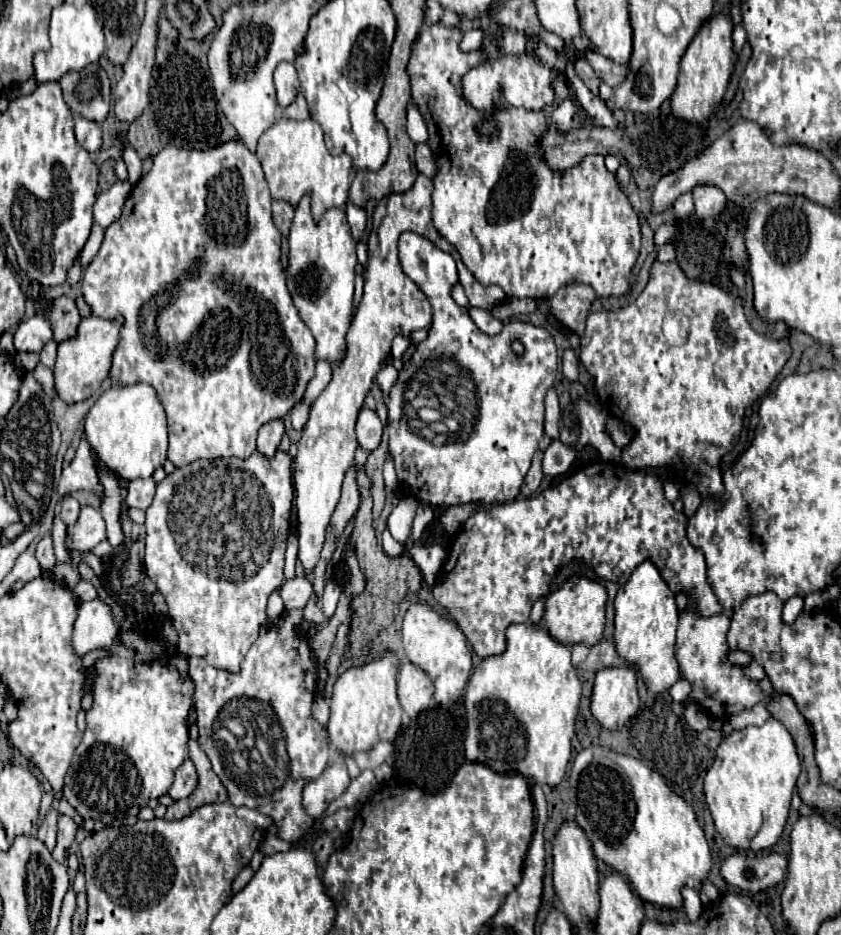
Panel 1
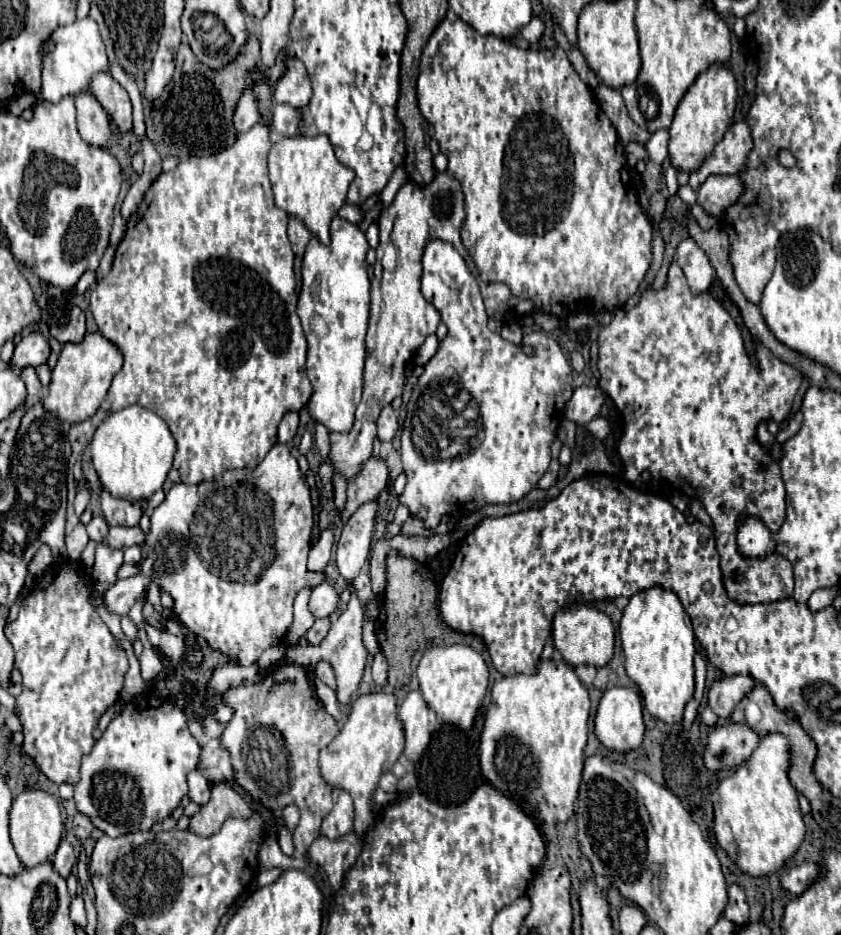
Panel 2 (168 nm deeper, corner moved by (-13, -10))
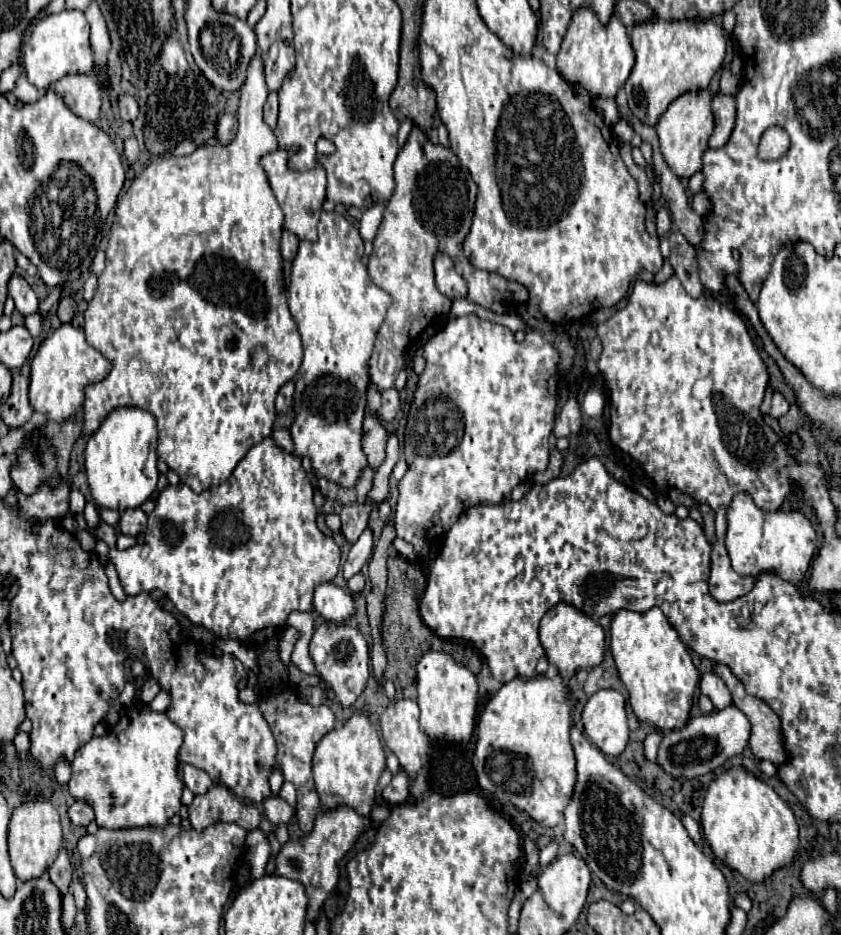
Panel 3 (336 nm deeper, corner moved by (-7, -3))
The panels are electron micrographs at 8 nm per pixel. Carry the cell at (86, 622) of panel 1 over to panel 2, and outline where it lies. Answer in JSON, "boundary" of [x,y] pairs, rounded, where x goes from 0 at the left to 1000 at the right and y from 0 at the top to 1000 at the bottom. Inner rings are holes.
{"boundary":[[[327,475],[303,503],[268,505],[253,516],[232,520],[218,516],[208,518],[199,526],[196,535],[182,545],[180,563],[182,565],[177,567],[172,580],[175,597],[165,601],[165,612],[161,616],[139,620],[127,631],[127,652],[149,659],[156,648],[175,635],[177,625],[184,622],[208,642],[208,655],[227,676],[241,680],[251,693],[263,695],[275,708],[287,712],[303,710],[308,702],[325,691],[325,687],[332,689],[332,684],[337,684],[348,665],[348,642],[353,633],[365,627],[375,629],[389,620],[386,612],[365,610],[372,567],[372,537],[363,507],[356,503],[353,492],[344,486],[341,475]]]}

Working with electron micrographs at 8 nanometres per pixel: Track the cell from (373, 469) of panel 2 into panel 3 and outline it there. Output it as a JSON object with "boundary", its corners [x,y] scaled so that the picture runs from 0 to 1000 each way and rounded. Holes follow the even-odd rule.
{"boundary":[[[434,444],[432,450],[432,484],[436,487],[439,499],[448,502],[453,493],[458,491],[458,474],[460,474],[460,461],[453,455],[451,446]]]}

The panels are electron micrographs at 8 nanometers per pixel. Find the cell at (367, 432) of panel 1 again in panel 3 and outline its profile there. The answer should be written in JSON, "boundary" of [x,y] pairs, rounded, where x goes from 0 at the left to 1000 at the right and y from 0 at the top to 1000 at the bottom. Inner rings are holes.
{"boundary":[[[460,416],[453,420],[453,437],[451,437],[451,446],[455,452],[467,450],[470,442],[474,437],[474,420],[472,416]]]}

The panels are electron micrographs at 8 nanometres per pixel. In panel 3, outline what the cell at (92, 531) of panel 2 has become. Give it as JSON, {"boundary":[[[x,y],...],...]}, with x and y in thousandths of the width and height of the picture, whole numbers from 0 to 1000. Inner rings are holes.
{"boundary":[[[118,559],[118,564],[115,564],[115,574],[118,574],[120,579],[125,579],[130,585],[134,585],[134,583],[137,583],[137,576],[139,576],[137,566],[134,566],[132,561],[127,561],[127,559]]]}

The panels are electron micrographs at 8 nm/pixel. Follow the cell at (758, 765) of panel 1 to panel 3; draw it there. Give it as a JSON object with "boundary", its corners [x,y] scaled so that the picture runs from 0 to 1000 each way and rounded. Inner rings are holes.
{"boundary":[[[869,820],[843,840],[836,855],[834,887],[850,917],[891,942],[907,942],[922,929],[941,923],[950,906],[950,884],[941,863],[917,840],[886,820]]]}

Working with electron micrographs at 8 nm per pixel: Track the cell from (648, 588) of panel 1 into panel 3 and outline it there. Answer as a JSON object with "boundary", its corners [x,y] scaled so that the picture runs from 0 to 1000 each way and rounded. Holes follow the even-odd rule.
{"boundary":[[[776,649],[767,656],[750,651],[734,653],[727,666],[727,696],[760,771],[774,773],[784,782],[812,778],[819,769],[831,720],[822,707],[817,690],[786,651]]]}

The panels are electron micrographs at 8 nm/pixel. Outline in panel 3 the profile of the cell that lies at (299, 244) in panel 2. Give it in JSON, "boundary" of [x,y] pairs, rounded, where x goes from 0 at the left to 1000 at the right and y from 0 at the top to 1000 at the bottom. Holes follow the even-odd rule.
{"boundary":[[[337,247],[337,256],[334,256],[334,273],[337,277],[348,277],[353,273],[356,266],[356,253],[346,247]]]}

